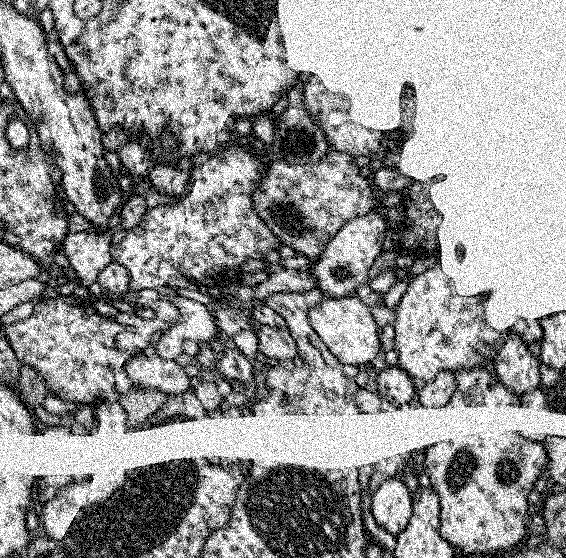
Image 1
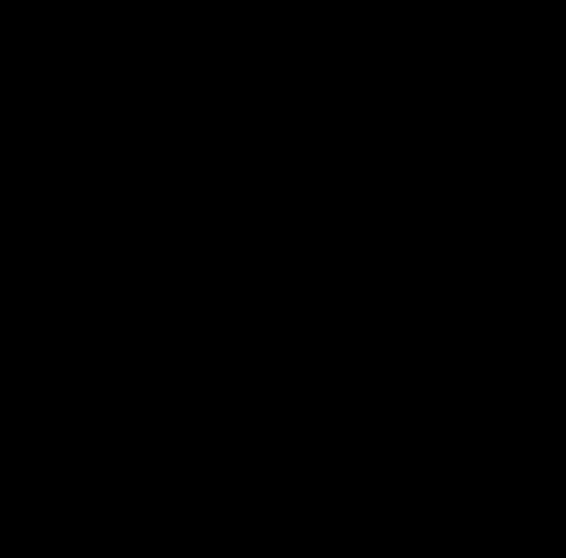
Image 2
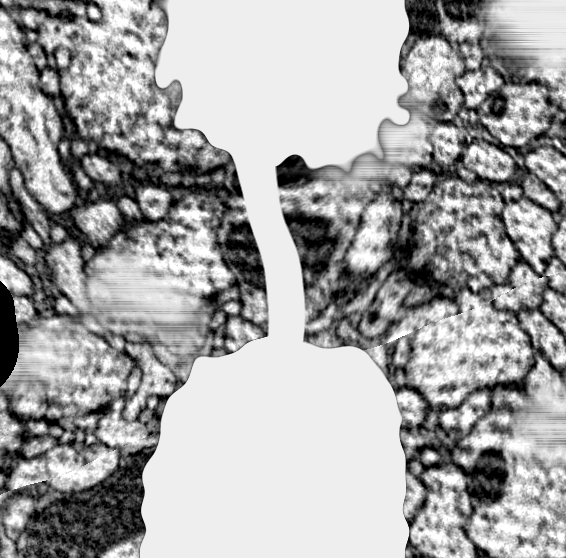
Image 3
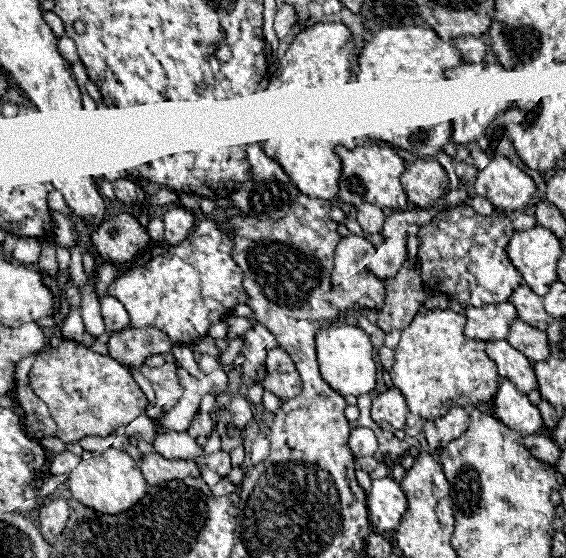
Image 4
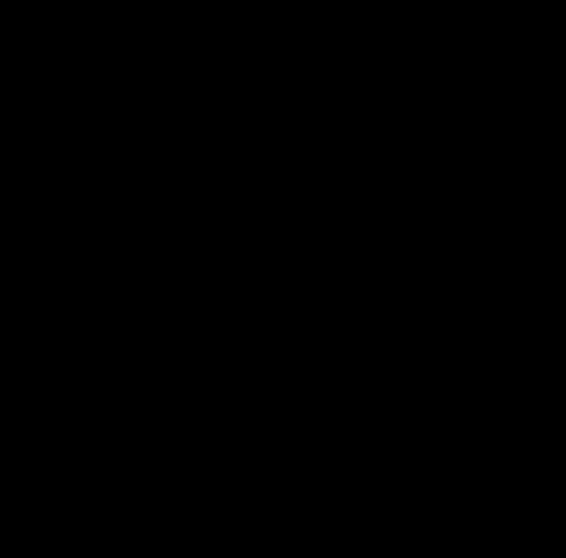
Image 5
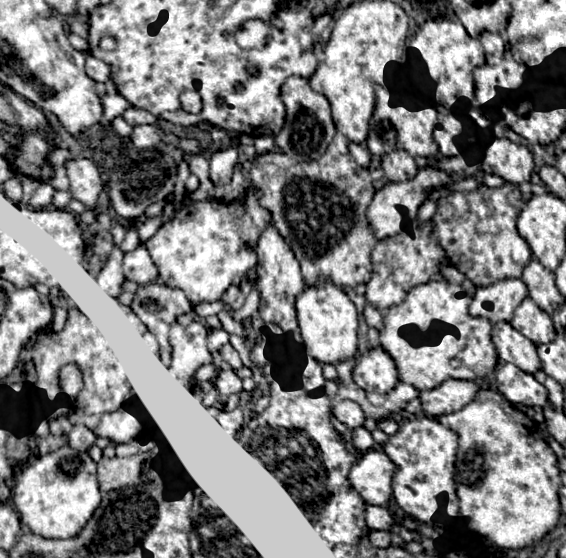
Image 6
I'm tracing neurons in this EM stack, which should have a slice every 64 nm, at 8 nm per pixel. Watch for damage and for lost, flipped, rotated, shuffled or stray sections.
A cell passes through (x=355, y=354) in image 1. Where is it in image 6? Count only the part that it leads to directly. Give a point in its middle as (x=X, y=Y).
(x=327, y=319)

